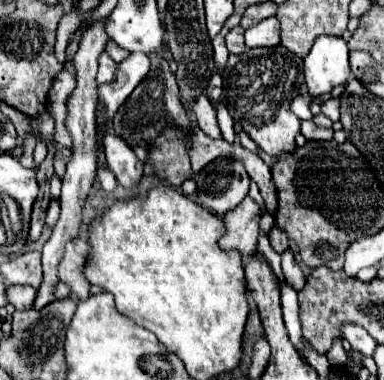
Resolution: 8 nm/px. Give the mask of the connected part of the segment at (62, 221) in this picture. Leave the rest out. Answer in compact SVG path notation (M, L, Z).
M100 18L100 20L92 22L90 28L82 34L78 52L74 56L76 90L72 92L72 96L68 100L68 118L66 118L66 128L68 128L68 132L72 134L72 140L74 140L74 146L72 146L74 154L72 154L72 160L68 162L66 174L62 178L62 196L60 196L62 210L60 210L58 224L56 224L50 240L42 248L44 280L42 280L42 284L38 288L38 294L36 294L36 300L34 300L36 310L42 310L46 304L54 302L54 298L56 298L54 288L60 282L56 270L58 270L60 258L64 258L64 246L70 242L70 238L78 236L80 220L82 220L82 206L84 206L86 196L90 194L92 180L96 176L96 158L98 158L98 150L96 150L96 144L98 144L98 134L96 134L96 100L98 100L98 94L96 94L96 66L98 66L98 56L106 48L108 40L110 40L108 34L104 34L104 18Z

